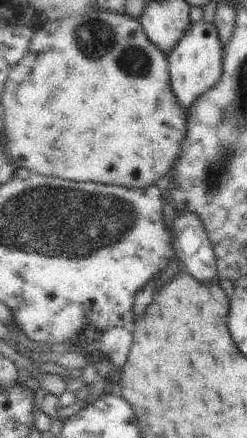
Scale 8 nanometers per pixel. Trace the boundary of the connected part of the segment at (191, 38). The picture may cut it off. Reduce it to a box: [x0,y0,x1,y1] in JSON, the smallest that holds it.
[169,19,225,109]

